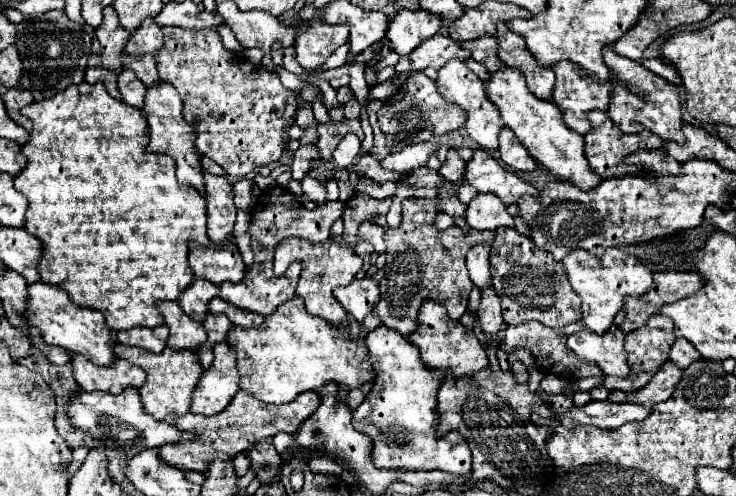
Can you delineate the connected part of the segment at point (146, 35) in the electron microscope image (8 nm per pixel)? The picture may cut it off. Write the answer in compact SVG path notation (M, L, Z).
M148 17L140 23L138 29L132 31L132 37L126 45L126 53L152 53L162 47L162 31L160 27Z

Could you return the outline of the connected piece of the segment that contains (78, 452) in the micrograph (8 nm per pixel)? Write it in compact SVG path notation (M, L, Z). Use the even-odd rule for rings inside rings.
M78 447L78 449L74 449L74 459L72 459L70 467L68 467L68 479L76 473L76 469L82 465L82 461L86 459L86 455L88 455L88 449L86 449L86 447Z

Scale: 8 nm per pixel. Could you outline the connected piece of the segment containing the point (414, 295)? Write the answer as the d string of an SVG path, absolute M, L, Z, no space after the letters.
M428 199L406 201L402 205L402 223L396 229L386 227L386 275L378 283L380 301L374 305L372 313L376 313L382 325L396 329L400 335L410 341L410 333L414 333L414 315L420 305L428 299L438 301L446 307L452 321L460 321L460 317L468 311L468 295L474 283L468 277L466 269L466 253L480 243L494 243L494 231L474 231L468 233L450 233L434 229L436 203Z

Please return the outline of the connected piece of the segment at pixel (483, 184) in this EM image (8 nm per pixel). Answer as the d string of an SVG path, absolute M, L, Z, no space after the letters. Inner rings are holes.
M476 149L474 157L466 163L464 183L472 185L478 193L494 193L504 205L516 203L522 195L538 197L540 193L536 187L496 161L486 149Z

